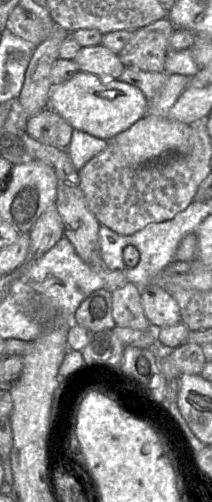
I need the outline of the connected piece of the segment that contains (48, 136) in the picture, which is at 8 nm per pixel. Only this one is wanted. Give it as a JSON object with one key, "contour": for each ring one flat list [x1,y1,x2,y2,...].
{"contour":[[49,108,28,119,27,134,43,144,67,150,73,128,57,113]]}

